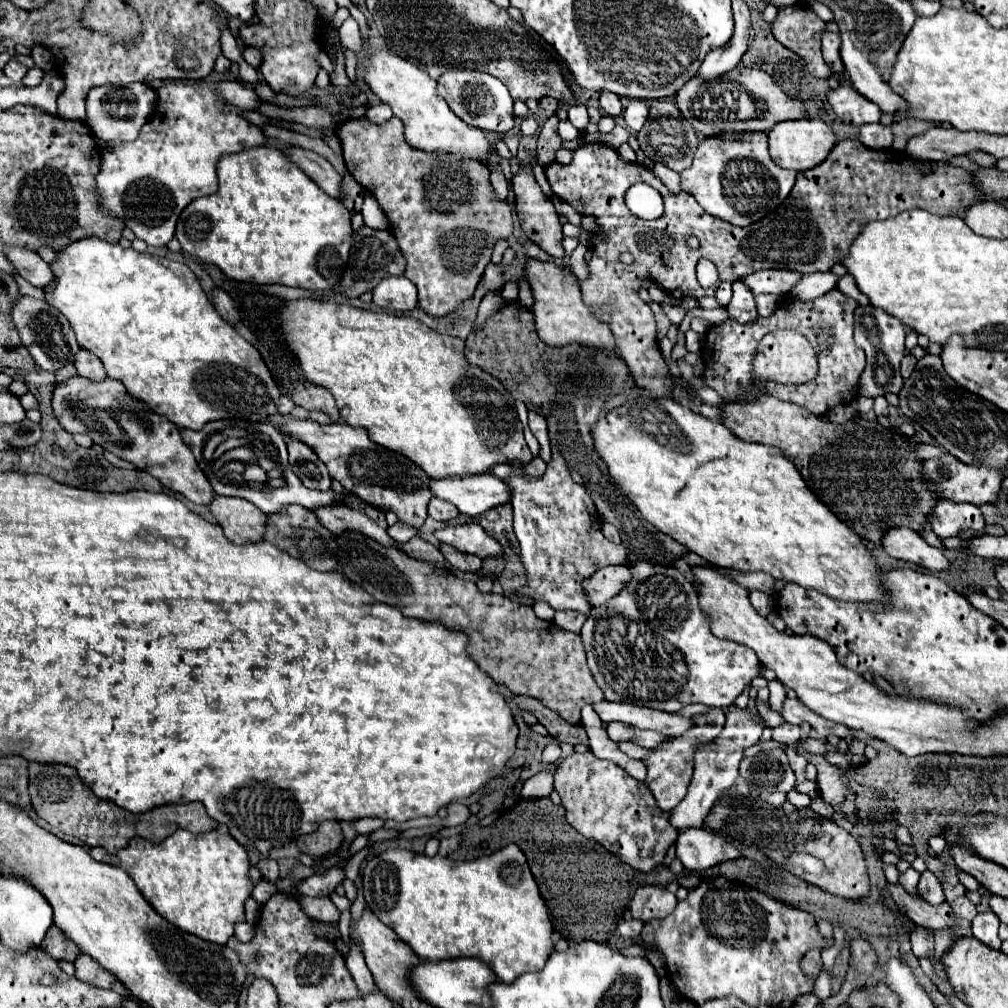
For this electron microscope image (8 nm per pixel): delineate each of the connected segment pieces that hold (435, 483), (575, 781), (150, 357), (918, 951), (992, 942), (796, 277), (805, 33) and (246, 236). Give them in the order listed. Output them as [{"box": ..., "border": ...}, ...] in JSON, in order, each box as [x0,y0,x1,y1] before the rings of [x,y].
[{"box":[429,475,509,517],"border":[[[463,475],[431,479],[429,489],[433,497],[453,503],[461,513],[477,517],[487,509],[509,501],[509,487],[493,475]]]},{"box":[555,751,679,873],"border":[[[591,751],[573,753],[559,763],[555,773],[555,791],[561,795],[565,819],[581,835],[597,839],[607,851],[621,857],[637,871],[649,873],[663,863],[667,849],[675,843],[679,831],[671,827],[669,813],[661,811],[645,783],[633,779],[611,761],[597,759]]]},{"box":[45,237,279,429],"border":[[[85,237],[85,239],[73,241],[65,249],[57,251],[57,261],[51,263],[51,271],[53,271],[55,279],[45,287],[47,303],[53,305],[55,309],[59,309],[67,317],[71,329],[75,331],[77,343],[103,361],[107,375],[121,381],[125,385],[125,389],[129,391],[129,395],[143,401],[151,411],[167,417],[171,423],[175,423],[181,429],[183,427],[201,429],[205,423],[215,421],[215,419],[241,419],[243,417],[243,419],[251,419],[251,421],[267,421],[271,415],[277,413],[275,401],[279,399],[279,389],[277,389],[265,361],[261,359],[261,353],[251,343],[247,343],[229,323],[225,323],[221,319],[221,315],[215,311],[215,307],[207,299],[205,291],[201,289],[195,273],[185,263],[171,261],[171,259],[165,259],[159,255],[137,253],[135,249],[123,249],[121,245],[111,245],[97,237]]]},{"box":[911,927,933,957],"border":[[[917,927],[911,933],[911,947],[917,957],[931,957],[933,955],[933,931],[925,927]]]},{"box":[973,911,1001,949],"border":[[[991,911],[977,913],[977,917],[973,919],[973,937],[977,937],[981,943],[989,945],[991,949],[1001,947],[1001,939],[997,937],[997,929],[999,929],[999,919]]]},{"box":[743,269,803,295],"border":[[[767,269],[767,271],[755,271],[753,275],[747,275],[743,281],[753,291],[753,295],[761,295],[761,293],[787,295],[801,281],[801,277],[803,275],[797,271]]]},{"box":[771,3,831,79],"border":[[[795,3],[779,7],[775,21],[771,23],[771,33],[787,49],[795,51],[807,65],[809,73],[819,79],[831,77],[831,67],[821,55],[821,33],[825,31],[825,21],[821,21],[807,3]]]},{"box":[175,145,351,291],"border":[[[263,145],[243,153],[225,155],[217,163],[219,191],[191,201],[179,215],[175,237],[181,249],[203,263],[213,263],[227,277],[245,283],[279,283],[309,291],[333,289],[347,267],[351,251],[351,213],[339,201],[329,197],[281,151]]]}]

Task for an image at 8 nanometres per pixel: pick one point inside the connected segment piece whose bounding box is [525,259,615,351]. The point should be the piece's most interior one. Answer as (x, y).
(560, 315)

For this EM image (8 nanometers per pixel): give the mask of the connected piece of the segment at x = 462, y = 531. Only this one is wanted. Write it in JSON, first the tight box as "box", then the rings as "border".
{"box":[435,523,503,559],"border":[[[465,523],[465,525],[457,525],[457,527],[437,529],[435,537],[441,543],[449,543],[463,553],[471,553],[481,559],[497,557],[503,553],[499,541],[493,539],[491,535],[487,535],[479,523]]]}

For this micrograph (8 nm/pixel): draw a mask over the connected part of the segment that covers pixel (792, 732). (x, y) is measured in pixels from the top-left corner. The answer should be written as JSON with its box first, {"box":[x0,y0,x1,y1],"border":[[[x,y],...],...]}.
{"box":[773,723,801,745],"border":[[[783,723],[779,727],[773,729],[773,741],[779,741],[783,745],[791,745],[791,743],[797,743],[801,737],[799,737],[799,727],[793,727],[789,723]]]}

